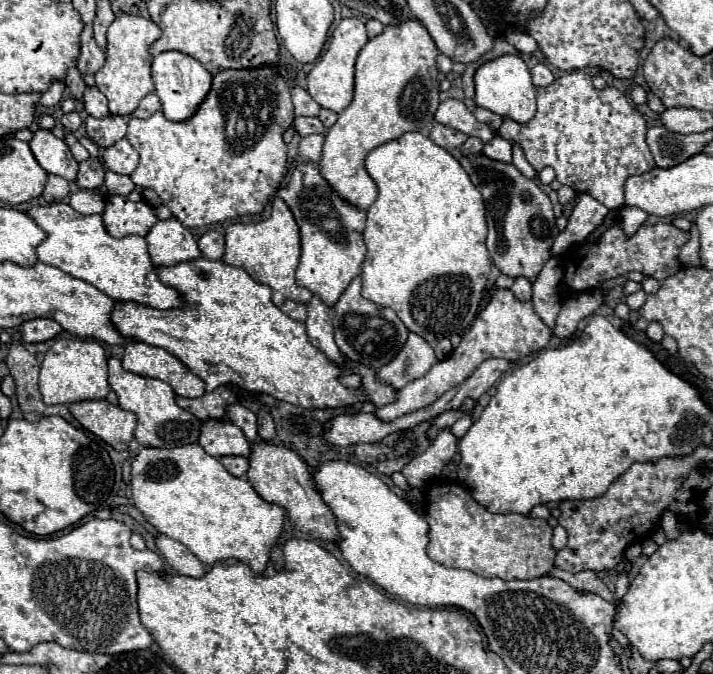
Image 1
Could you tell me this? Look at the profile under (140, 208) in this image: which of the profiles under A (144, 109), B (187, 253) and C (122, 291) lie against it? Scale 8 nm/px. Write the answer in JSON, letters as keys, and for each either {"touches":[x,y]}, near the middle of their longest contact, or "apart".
{"A":"apart","B":{"touches":[151,227]},"C":{"touches":[117,237]}}

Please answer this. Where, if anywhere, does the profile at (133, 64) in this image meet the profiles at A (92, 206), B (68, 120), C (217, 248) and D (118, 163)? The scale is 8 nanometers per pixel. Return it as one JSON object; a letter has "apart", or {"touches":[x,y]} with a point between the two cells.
{"A":"apart","B":"apart","C":"apart","D":"apart"}

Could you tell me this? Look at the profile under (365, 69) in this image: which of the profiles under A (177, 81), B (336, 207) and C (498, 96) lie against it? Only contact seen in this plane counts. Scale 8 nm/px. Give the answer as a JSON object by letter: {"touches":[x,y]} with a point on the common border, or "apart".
{"A":"apart","B":{"touches":[336,193]},"C":"apart"}

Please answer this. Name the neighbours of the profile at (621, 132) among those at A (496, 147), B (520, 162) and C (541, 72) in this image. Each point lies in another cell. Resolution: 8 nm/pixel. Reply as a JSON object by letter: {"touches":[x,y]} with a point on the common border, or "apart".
{"A":{"touches":[505,139]},"B":{"touches":[525,158]},"C":{"touches":[546,85]}}

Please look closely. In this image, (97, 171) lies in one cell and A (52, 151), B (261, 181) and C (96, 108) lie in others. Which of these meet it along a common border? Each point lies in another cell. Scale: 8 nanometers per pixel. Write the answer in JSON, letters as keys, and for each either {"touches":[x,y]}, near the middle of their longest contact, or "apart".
{"A":{"touches":[77,171]},"B":"apart","C":"apart"}

